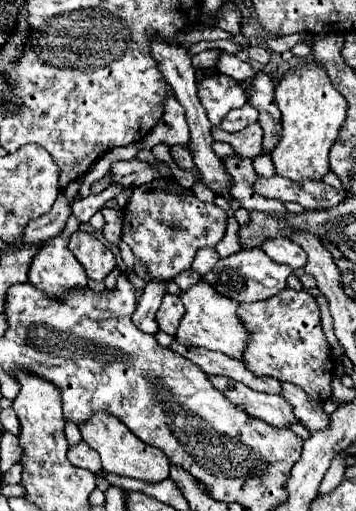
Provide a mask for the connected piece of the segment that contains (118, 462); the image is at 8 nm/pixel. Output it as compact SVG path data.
M97 412L93 420L85 420L85 422L87 424L79 426L81 436L93 450L99 452L103 470L143 482L161 482L169 478L169 460L165 458L165 454L159 452L159 448L153 448L137 440L137 436L133 436L133 432L129 432L129 428L121 424L121 420L113 420L113 416L105 416L105 412Z

